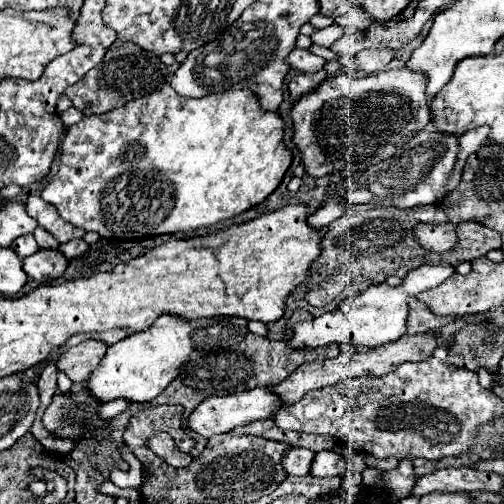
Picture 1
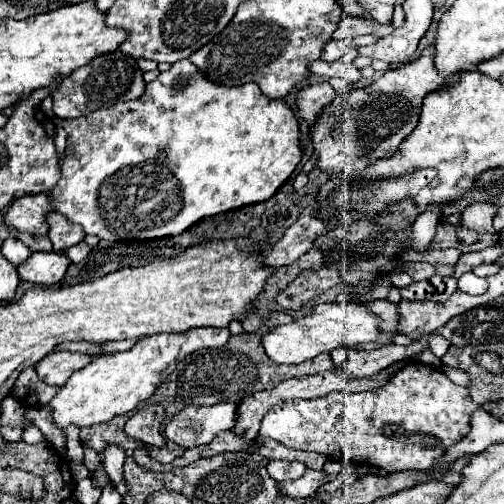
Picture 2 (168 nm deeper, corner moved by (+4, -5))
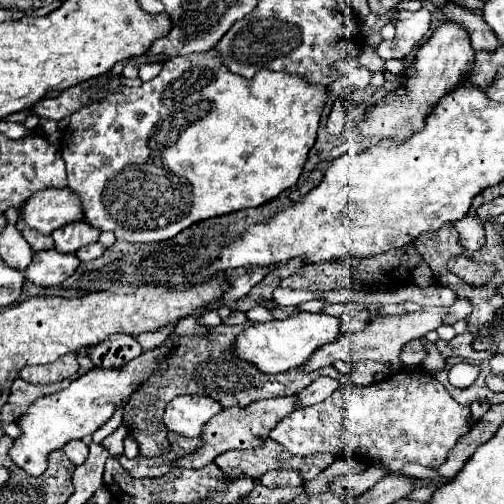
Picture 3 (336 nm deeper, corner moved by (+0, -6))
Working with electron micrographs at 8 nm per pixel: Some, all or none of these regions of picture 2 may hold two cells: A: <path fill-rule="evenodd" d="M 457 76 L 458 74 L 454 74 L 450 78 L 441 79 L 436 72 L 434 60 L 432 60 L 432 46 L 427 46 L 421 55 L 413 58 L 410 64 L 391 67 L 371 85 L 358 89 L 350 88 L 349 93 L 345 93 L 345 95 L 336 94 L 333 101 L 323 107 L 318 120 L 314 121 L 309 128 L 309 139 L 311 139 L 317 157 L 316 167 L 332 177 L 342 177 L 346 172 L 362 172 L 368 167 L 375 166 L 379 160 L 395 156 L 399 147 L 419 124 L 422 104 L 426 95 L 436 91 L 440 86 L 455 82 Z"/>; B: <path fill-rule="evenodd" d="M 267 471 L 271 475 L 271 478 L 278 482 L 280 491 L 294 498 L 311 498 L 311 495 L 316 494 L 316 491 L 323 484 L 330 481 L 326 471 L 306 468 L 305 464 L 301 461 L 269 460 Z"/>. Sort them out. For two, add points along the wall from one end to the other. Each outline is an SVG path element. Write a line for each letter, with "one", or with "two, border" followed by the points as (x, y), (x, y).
A: one
B: two, border (306, 468), (297, 478), (278, 482)

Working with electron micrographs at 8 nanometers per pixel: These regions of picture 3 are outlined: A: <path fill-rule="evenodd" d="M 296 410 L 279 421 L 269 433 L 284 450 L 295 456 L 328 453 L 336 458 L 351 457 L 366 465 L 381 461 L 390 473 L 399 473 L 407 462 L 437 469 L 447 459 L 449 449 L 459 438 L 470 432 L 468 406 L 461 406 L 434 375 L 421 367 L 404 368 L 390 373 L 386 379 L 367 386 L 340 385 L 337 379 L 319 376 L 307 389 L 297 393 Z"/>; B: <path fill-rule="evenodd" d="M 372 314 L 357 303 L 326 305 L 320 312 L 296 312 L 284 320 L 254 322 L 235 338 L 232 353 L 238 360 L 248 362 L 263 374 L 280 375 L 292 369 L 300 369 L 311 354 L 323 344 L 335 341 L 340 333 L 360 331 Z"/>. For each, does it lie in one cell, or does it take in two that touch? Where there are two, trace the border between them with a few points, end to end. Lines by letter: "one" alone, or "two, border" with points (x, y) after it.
A: two, border (339, 384), (325, 399), (296, 409)
B: two, border (319, 312), (333, 315), (337, 318), (339, 320), (340, 332)

